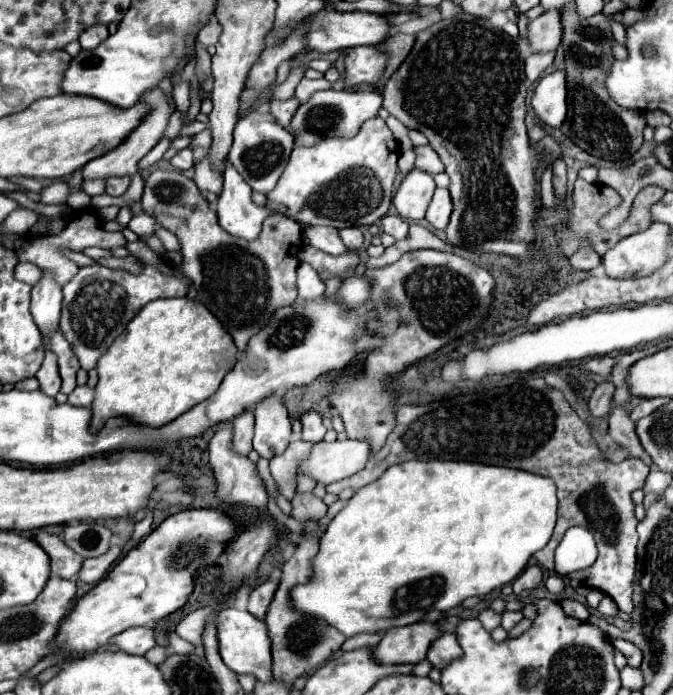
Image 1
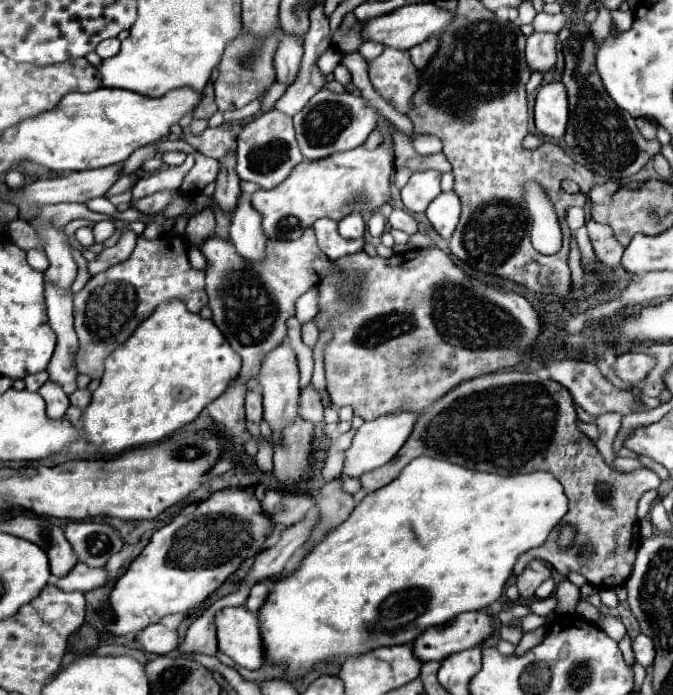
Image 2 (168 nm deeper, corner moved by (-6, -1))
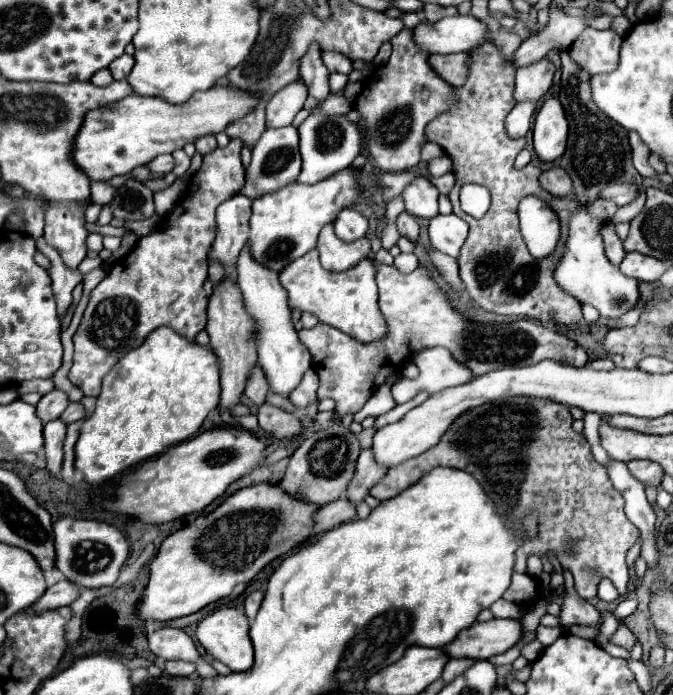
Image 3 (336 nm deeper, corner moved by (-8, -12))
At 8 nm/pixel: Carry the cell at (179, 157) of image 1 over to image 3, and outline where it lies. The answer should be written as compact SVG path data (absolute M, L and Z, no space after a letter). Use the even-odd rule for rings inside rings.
M170 154L156 156L154 160L150 160L150 162L146 164L146 168L148 168L150 172L158 172L158 174L166 174L166 172L170 172L172 166L174 166L174 158L172 158Z

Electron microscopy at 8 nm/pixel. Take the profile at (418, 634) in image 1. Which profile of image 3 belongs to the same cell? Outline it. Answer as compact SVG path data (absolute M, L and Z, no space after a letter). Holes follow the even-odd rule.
M488 620L476 622L468 630L460 632L452 644L446 646L450 658L476 658L486 660L490 656L502 654L510 650L514 644L522 640L522 624L520 620Z

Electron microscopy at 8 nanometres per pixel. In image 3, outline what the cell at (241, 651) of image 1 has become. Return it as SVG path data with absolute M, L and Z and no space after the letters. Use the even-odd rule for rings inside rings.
M224 606L224 608L218 608L216 612L212 612L208 618L204 618L198 624L196 638L202 644L202 648L206 650L206 654L210 654L212 658L226 664L232 672L244 672L254 662L254 650L252 650L252 644L250 644L248 628L250 628L248 618L242 610L238 610L234 606Z

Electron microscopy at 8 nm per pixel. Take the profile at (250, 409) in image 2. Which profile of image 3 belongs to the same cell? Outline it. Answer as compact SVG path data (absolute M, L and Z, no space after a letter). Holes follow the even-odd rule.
M254 364L254 368L252 368L252 374L248 376L248 384L246 384L246 396L258 406L258 404L262 404L264 402L264 398L266 398L266 394L270 392L270 386L268 386L268 378L266 378L266 374L264 374L264 370L258 366L258 364Z

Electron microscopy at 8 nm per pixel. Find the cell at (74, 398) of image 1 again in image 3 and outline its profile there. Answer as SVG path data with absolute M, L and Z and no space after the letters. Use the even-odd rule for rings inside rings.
M80 402L68 404L68 408L60 414L60 420L64 424L70 424L70 422L76 422L76 420L82 420L82 418L84 418L84 406Z

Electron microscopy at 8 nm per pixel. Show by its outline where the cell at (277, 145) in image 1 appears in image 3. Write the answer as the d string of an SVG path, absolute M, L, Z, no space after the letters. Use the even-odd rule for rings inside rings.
M284 126L284 128L270 128L262 134L258 144L252 148L252 162L248 168L248 180L242 188L242 194L250 196L252 200L264 194L270 194L290 182L296 180L300 174L300 152L298 152L298 128Z

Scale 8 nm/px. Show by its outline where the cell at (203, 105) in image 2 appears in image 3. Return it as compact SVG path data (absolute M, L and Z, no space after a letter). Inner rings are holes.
M202 136L202 138L200 138L200 140L196 140L194 144L196 144L196 150L198 150L202 156L204 156L204 154L208 154L208 152L212 152L212 150L218 146L214 136L206 136L206 138Z

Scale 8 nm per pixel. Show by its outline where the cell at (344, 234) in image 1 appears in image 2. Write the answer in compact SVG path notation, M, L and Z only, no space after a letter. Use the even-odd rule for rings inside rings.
M352 213L350 217L344 217L342 221L338 221L338 233L344 239L360 239L364 237L364 231L366 231L366 223L360 213Z

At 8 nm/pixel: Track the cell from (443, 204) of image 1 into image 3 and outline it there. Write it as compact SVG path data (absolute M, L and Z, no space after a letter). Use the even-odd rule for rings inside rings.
M438 214L430 220L428 232L430 232L430 242L436 250L456 258L466 240L468 224L456 214L448 214L448 216Z

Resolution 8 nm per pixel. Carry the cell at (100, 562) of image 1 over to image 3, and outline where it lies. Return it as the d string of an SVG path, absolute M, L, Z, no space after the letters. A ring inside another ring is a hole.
M62 580L54 586L48 586L46 592L42 594L42 598L38 598L28 612L46 612L50 608L62 608L62 606L70 606L76 598L80 596L80 588L76 588L76 584L68 584L68 580Z

